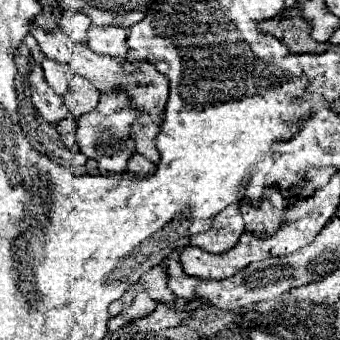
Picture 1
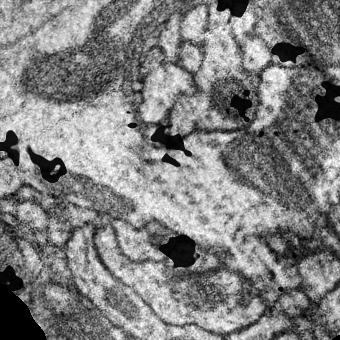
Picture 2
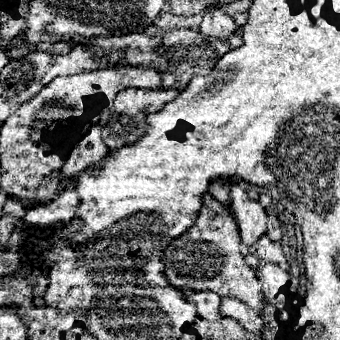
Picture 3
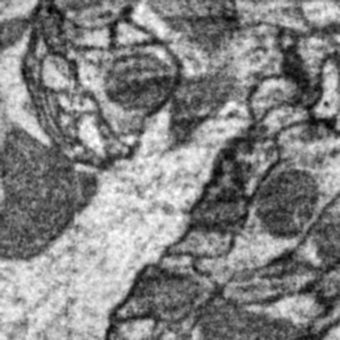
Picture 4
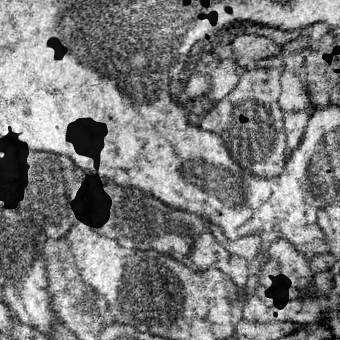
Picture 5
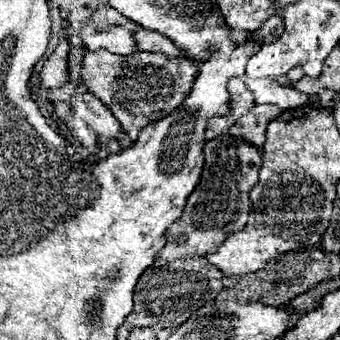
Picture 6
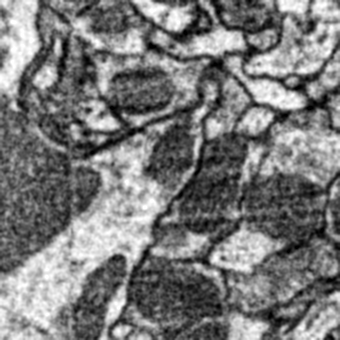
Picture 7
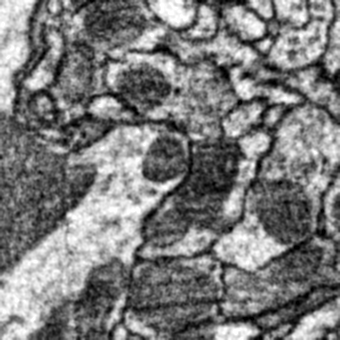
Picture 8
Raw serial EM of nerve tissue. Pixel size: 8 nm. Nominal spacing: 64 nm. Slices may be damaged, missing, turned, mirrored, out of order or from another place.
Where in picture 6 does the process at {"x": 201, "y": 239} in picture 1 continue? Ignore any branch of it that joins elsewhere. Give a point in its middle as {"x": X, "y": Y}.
{"x": 220, "y": 207}

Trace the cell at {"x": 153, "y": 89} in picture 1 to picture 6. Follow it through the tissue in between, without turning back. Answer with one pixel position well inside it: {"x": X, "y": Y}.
{"x": 139, "y": 91}

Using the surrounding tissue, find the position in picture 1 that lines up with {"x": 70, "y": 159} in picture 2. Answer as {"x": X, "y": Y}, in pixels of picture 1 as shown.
{"x": 109, "y": 250}

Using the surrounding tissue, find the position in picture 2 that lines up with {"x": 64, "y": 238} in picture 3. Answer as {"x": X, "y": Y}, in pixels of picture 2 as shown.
{"x": 287, "y": 216}

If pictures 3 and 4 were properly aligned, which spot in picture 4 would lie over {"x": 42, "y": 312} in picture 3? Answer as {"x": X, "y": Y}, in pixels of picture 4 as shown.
{"x": 290, "y": 20}

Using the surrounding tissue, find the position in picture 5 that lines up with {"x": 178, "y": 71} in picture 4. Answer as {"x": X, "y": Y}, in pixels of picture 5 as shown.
{"x": 266, "y": 169}

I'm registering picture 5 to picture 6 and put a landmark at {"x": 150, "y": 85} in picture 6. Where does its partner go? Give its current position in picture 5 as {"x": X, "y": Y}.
{"x": 256, "y": 138}

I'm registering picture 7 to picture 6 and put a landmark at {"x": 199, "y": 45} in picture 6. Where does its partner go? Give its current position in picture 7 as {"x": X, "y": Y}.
{"x": 193, "y": 44}

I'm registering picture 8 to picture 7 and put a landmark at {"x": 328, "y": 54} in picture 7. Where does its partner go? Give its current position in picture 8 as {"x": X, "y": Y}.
{"x": 325, "y": 49}

